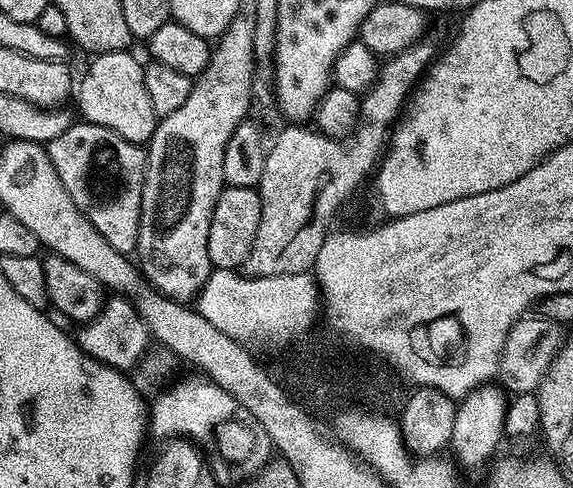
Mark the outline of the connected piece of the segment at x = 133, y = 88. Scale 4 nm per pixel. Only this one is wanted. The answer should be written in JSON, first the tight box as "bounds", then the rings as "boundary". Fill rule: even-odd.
{"bounds":[75,50,159,145],"boundary":[[[123,50],[96,56],[76,84],[75,99],[77,95],[77,107],[84,122],[111,129],[129,143],[145,145],[155,133],[159,117],[155,109],[151,109],[151,97],[147,97],[147,85],[143,85],[142,60],[129,54],[128,50]]]}

